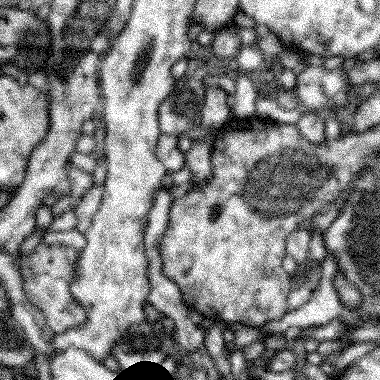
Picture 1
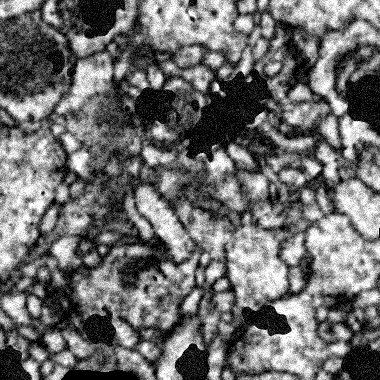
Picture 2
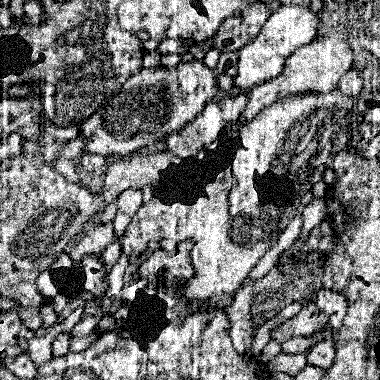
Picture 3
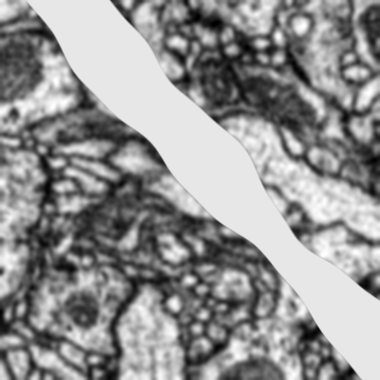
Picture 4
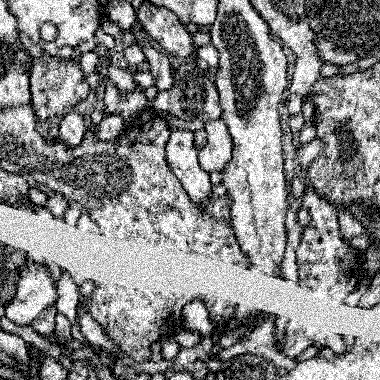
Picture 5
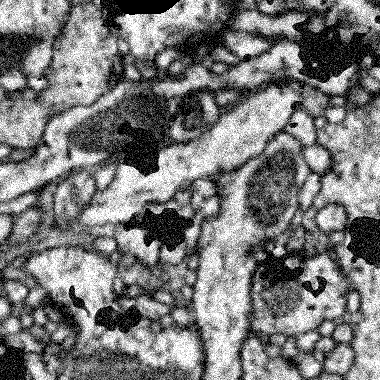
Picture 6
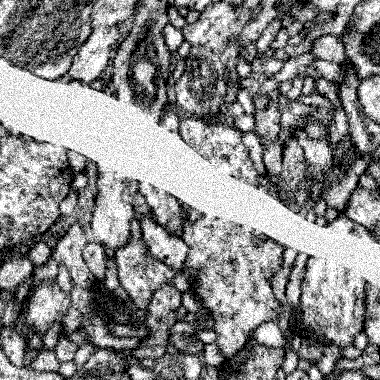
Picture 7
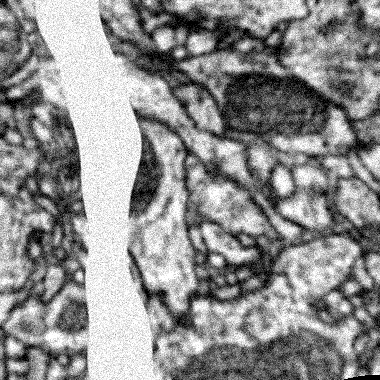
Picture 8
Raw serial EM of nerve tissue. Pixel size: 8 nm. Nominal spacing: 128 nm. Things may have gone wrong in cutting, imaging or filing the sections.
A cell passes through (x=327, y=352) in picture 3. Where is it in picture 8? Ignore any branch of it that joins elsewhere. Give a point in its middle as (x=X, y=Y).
(x=13, y=366)

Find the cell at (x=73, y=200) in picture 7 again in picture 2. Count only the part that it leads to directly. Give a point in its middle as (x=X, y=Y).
(x=51, y=217)

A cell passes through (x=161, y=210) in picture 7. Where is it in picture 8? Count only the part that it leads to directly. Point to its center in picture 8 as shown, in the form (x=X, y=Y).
(x=218, y=240)

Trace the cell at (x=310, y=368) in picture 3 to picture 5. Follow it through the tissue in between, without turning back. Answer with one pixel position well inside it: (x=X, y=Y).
(x=372, y=297)

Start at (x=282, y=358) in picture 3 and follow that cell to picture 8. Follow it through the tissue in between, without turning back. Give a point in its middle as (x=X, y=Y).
(x=38, y=360)

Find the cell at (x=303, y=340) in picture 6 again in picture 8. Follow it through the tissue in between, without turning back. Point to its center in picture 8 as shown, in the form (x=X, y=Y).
(x=56, y=373)

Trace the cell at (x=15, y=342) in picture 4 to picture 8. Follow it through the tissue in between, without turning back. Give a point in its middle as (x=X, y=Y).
(x=14, y=349)

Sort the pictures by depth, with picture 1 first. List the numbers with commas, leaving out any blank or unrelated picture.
1, 5, 7, 2, 4, 6, 8, 3

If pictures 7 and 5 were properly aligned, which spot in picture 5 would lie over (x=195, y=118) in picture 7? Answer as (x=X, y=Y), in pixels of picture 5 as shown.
(x=195, y=128)

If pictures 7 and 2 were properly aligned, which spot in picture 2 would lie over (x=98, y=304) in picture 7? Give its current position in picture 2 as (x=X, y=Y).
(x=90, y=300)

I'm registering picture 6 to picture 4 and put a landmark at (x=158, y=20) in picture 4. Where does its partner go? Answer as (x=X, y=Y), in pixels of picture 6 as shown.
(x=250, y=47)

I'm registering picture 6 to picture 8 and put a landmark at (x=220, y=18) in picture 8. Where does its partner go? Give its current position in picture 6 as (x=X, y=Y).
(x=181, y=38)

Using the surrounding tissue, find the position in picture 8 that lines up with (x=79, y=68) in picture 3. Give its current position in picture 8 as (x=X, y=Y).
(x=344, y=58)

